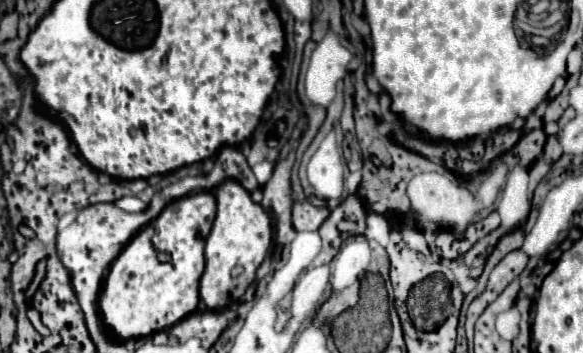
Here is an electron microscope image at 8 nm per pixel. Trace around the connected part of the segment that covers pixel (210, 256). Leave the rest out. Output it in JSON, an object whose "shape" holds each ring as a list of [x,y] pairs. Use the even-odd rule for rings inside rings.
{"shape":[[[221,183],[215,191],[217,217],[213,221],[211,233],[205,239],[205,273],[199,283],[199,297],[203,305],[211,311],[221,311],[239,303],[245,289],[255,281],[257,267],[263,263],[271,245],[271,219],[261,205],[253,203],[251,195],[239,187],[239,183]],[[239,267],[239,275],[233,277],[231,271]]]}

